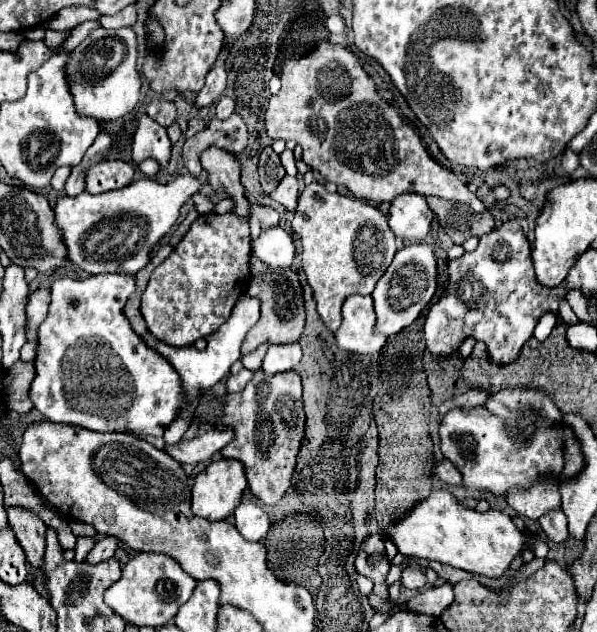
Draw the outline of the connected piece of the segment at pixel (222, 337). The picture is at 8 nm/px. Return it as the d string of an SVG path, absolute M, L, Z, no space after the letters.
M241 295L241 299L235 303L233 311L231 311L231 317L213 333L207 337L207 349L205 351L193 351L193 347L181 347L181 349L175 349L171 345L165 345L165 343L159 343L151 333L145 333L141 339L147 343L149 349L157 351L163 359L167 359L171 363L171 367L177 371L179 379L181 379L181 387L185 391L185 397L187 397L187 407L181 411L181 415L177 415L177 421L173 421L167 429L165 429L165 443L177 443L183 433L189 429L191 421L193 421L193 415L195 415L195 407L199 403L199 397L205 389L213 387L219 379L223 379L227 373L229 373L229 367L241 357L241 343L247 335L247 331L257 323L259 319L259 301L257 299L251 299L247 295Z

